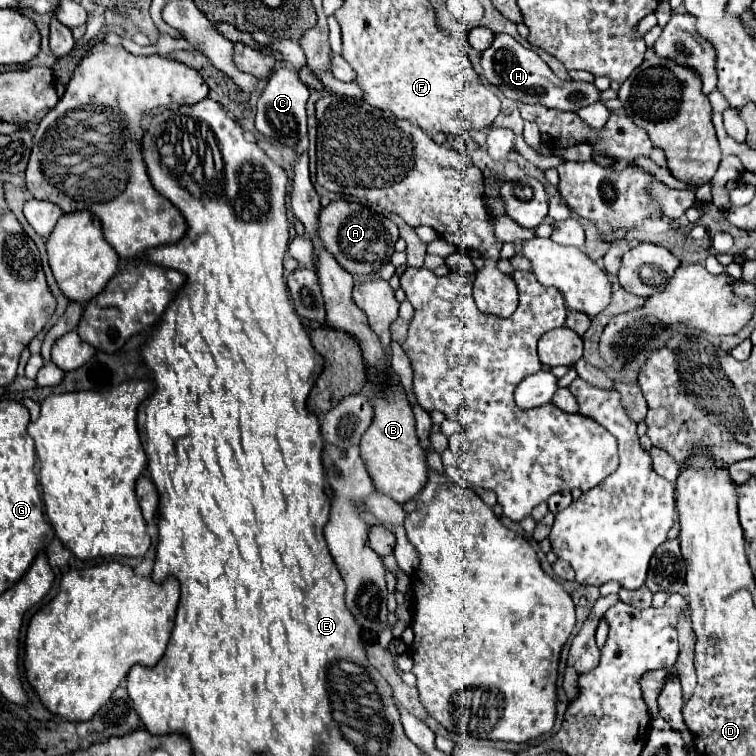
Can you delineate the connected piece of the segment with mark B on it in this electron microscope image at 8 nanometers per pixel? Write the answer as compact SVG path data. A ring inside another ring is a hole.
M390 386L390 390L382 390L374 398L374 420L360 440L360 456L374 482L374 488L380 494L390 496L394 502L404 504L424 488L428 480L428 468L424 450L420 448L414 432L412 408L406 400L402 386L396 386L396 390L398 394L394 394L394 386Z

